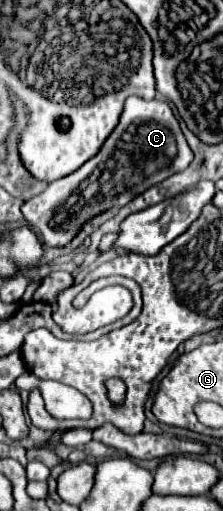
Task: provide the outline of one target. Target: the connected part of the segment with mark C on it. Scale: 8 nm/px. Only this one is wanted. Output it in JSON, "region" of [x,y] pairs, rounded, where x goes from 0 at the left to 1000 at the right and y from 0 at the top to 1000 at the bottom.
{"region":[[[578,188],[552,227],[471,274],[453,297],[381,317],[345,337],[229,356],[175,384],[103,395],[94,415],[130,442],[193,462],[193,474],[238,485],[300,481],[372,446],[372,438],[498,407],[570,403],[614,380],[704,364],[740,348],[812,337],[870,309],[803,239],[731,196],[641,196]]]}

